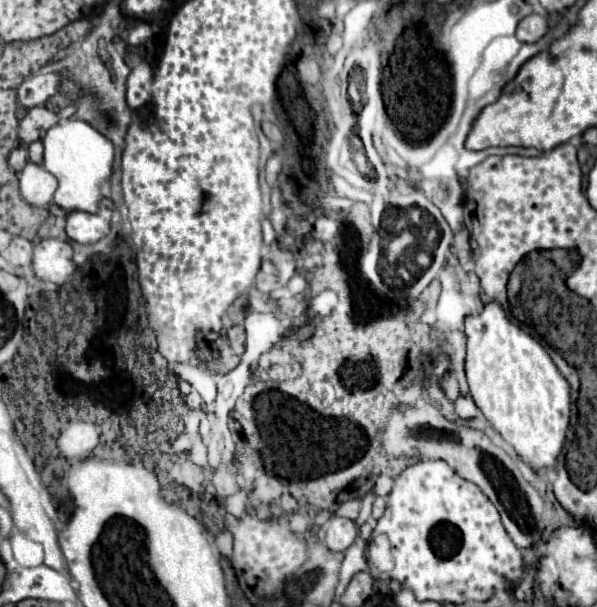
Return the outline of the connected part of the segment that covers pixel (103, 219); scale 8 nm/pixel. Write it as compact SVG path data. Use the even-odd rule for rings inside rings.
M103 200L95 214L89 214L83 210L67 212L67 216L65 216L67 236L81 244L97 242L103 236L107 236L109 226L111 226L111 208L107 208L107 206L109 206L107 200Z

